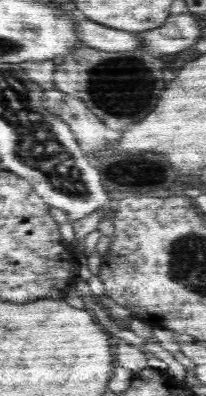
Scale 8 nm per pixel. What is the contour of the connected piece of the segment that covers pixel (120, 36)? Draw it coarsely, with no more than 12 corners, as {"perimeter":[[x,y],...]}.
{"perimeter":[[77,20],[77,37],[101,51],[131,51],[140,37]]}

